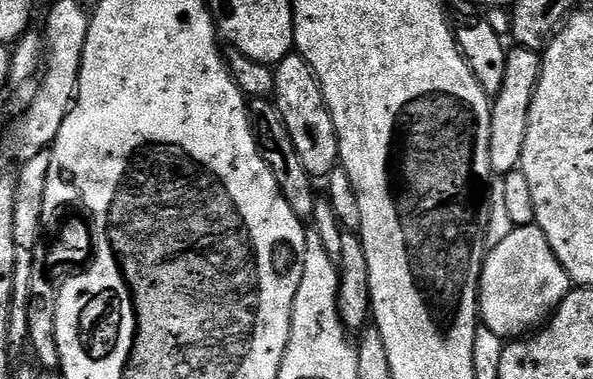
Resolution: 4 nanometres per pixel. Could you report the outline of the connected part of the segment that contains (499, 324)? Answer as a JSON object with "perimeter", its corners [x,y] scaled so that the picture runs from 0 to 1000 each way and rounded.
{"perimeter":[[[906,594],[868,599],[843,646],[825,654],[815,691],[806,752],[811,860],[830,868],[848,900],[865,900],[919,855],[963,765],[958,720],[931,668],[912,604]]]}

